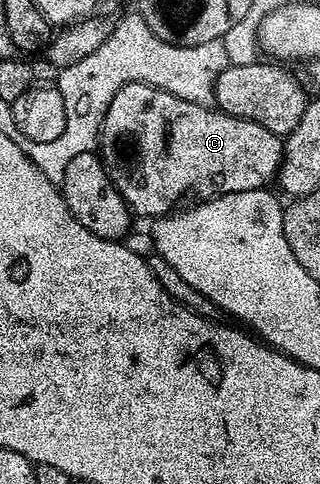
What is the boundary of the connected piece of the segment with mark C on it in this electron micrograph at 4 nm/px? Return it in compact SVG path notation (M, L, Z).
M140 83L123 86L119 90L119 94L115 94L115 98L109 107L109 112L105 115L105 122L101 125L99 155L101 161L105 164L105 168L109 172L110 178L113 179L113 184L125 200L125 204L129 208L130 213L137 215L138 212L141 216L156 218L158 216L167 216L170 212L180 209L182 206L192 206L203 200L213 200L216 196L222 196L223 194L265 188L266 185L268 185L268 180L271 179L272 176L274 179L281 171L283 140L282 137L275 135L271 130L259 126L254 120L240 120L231 114L218 110L216 107L187 102L167 90L156 88L150 84Z

